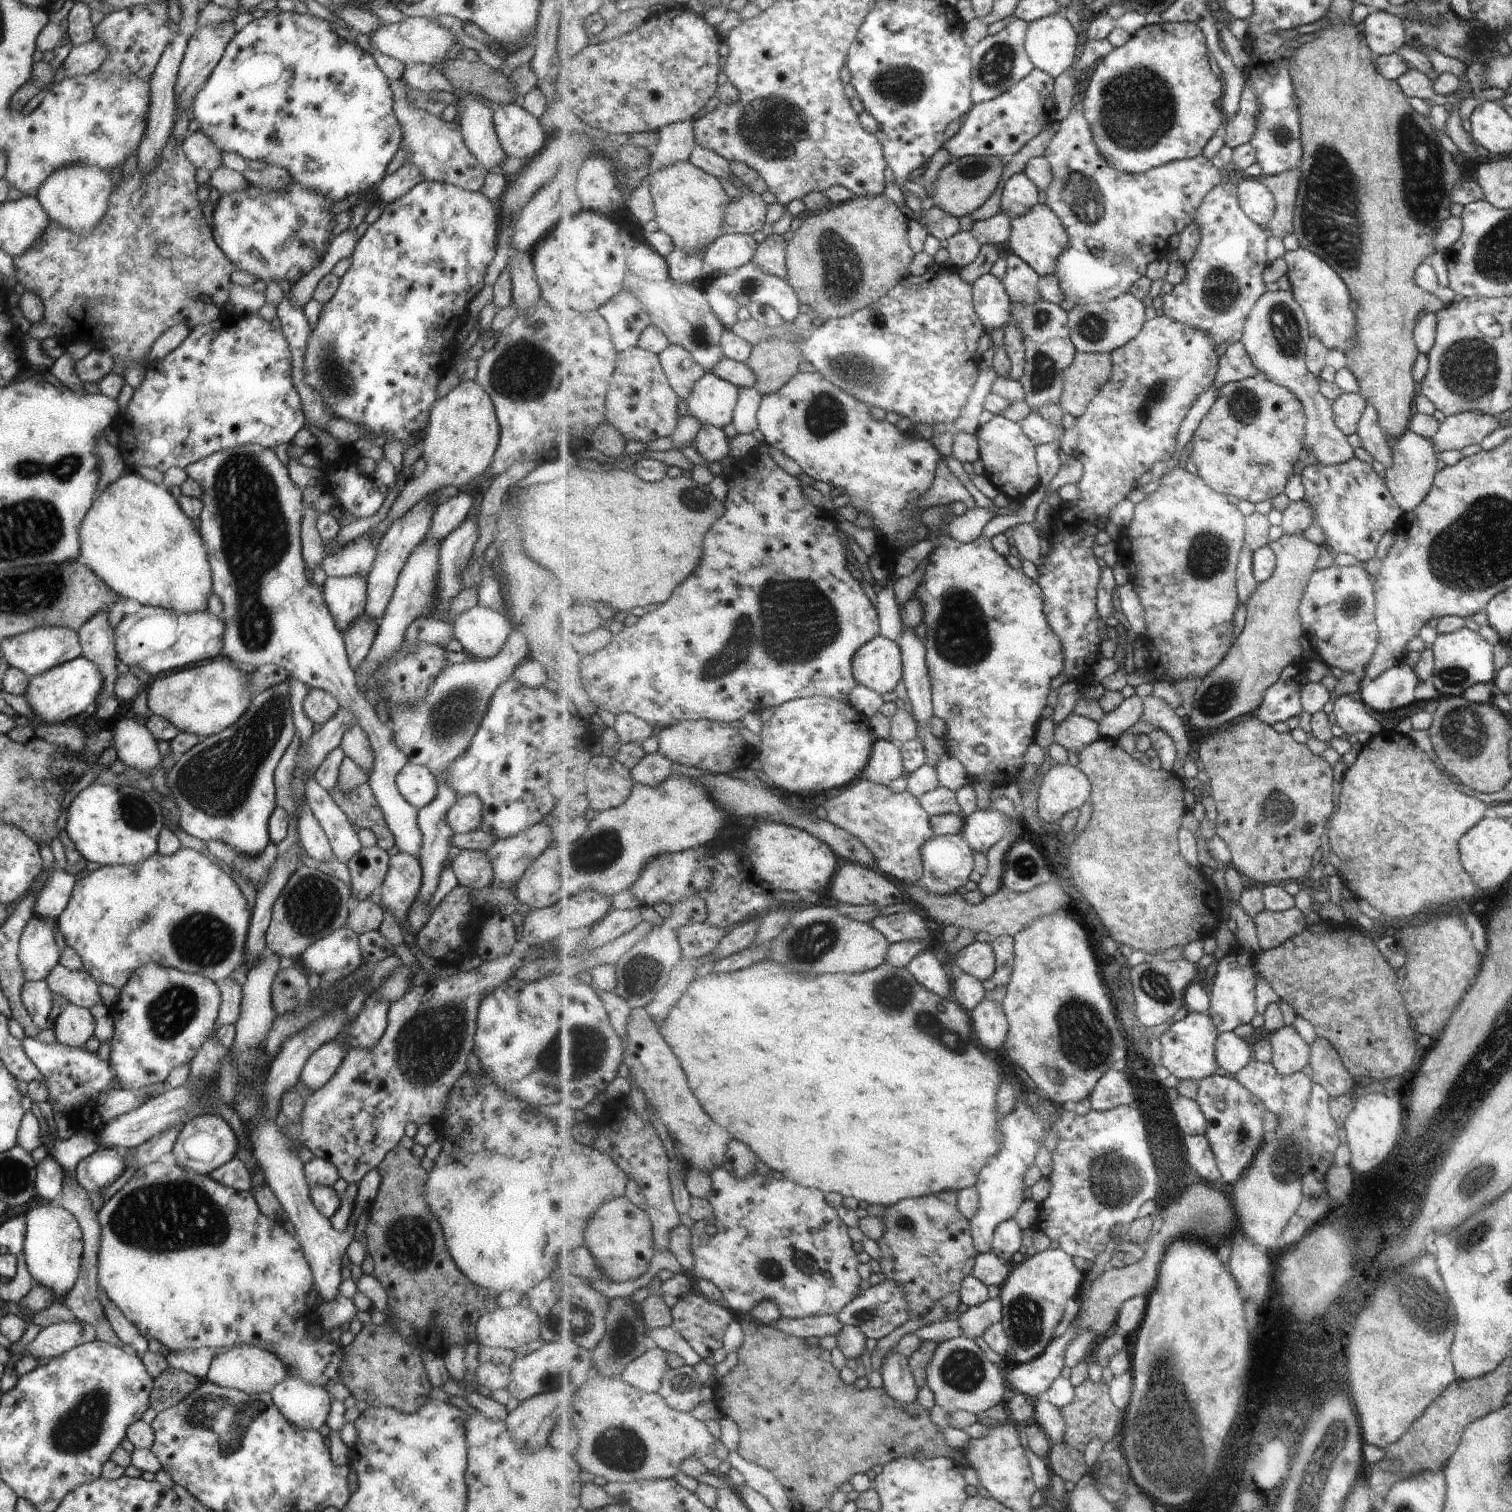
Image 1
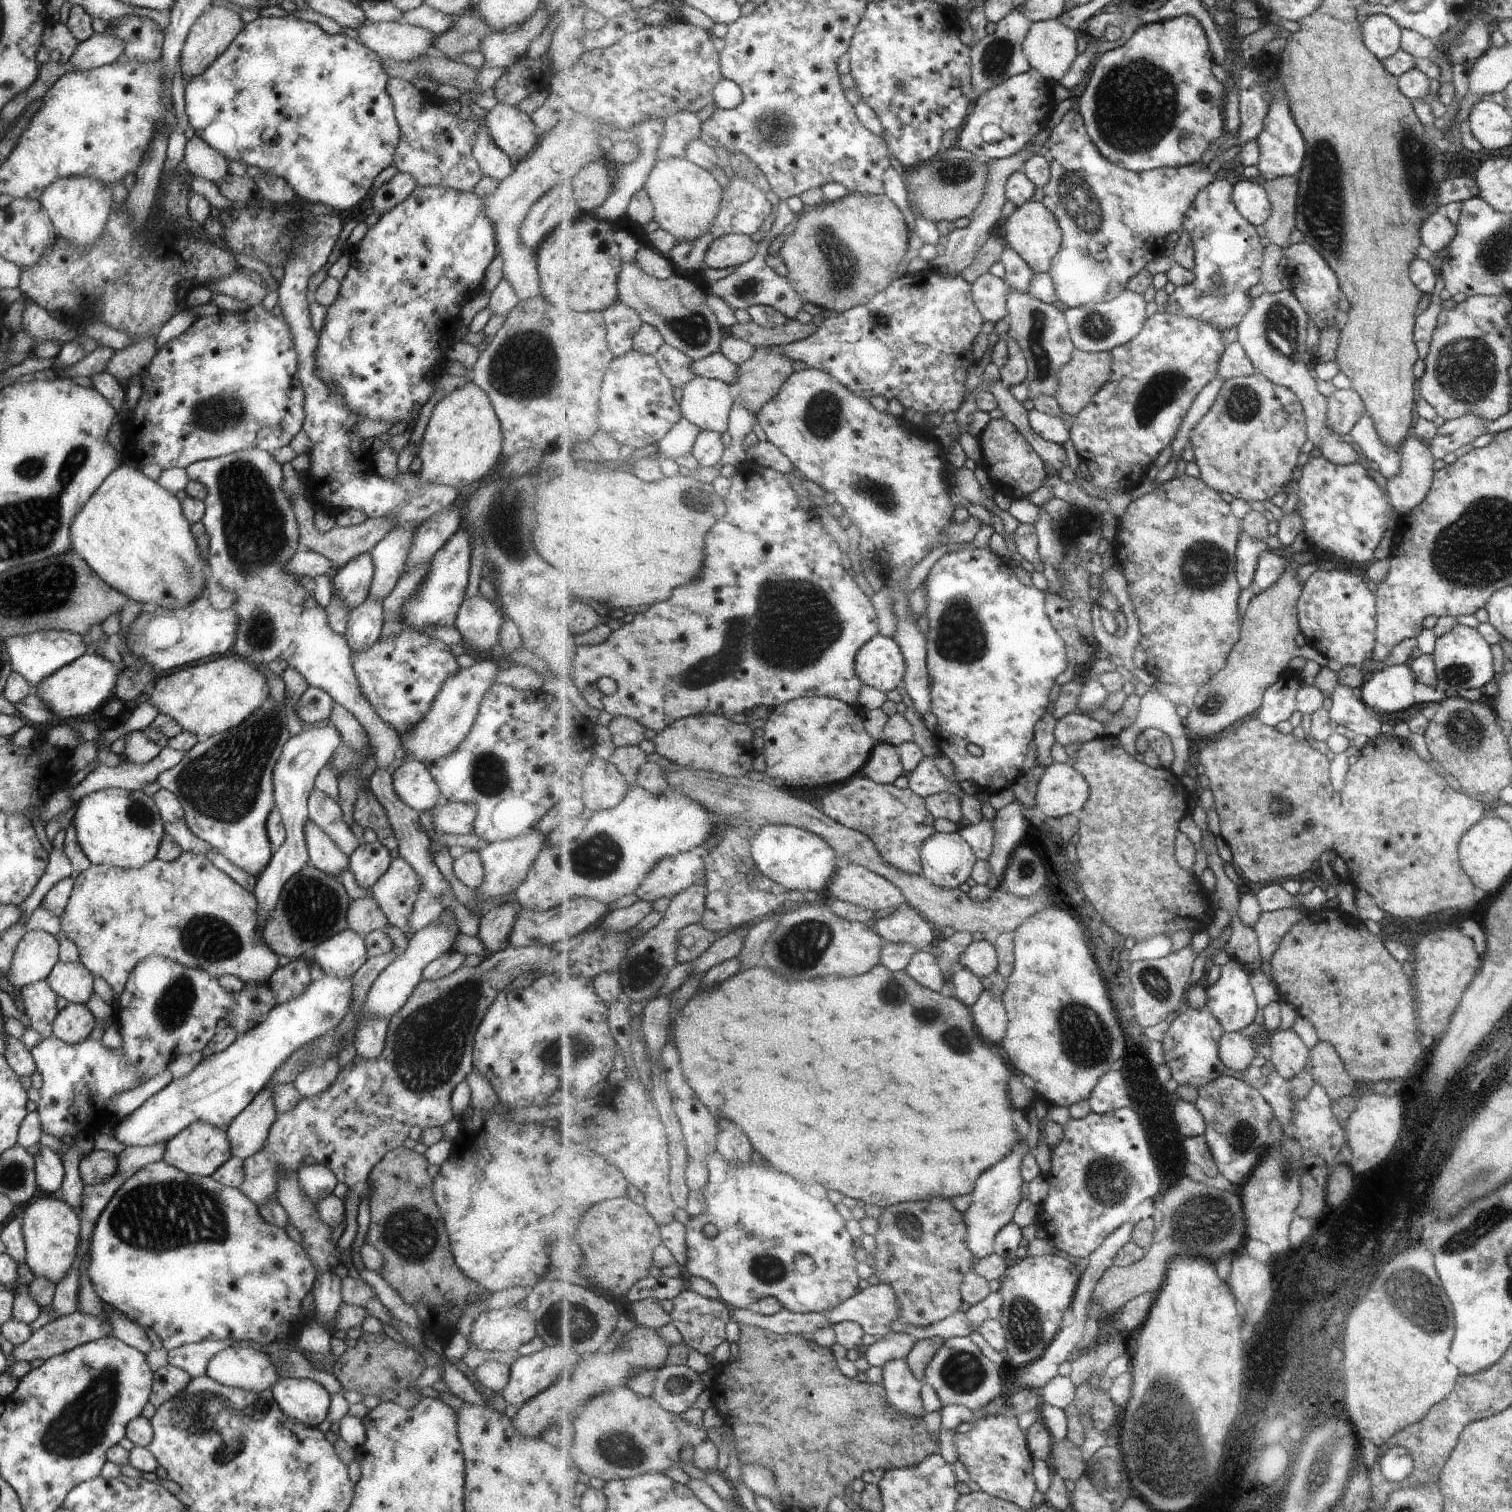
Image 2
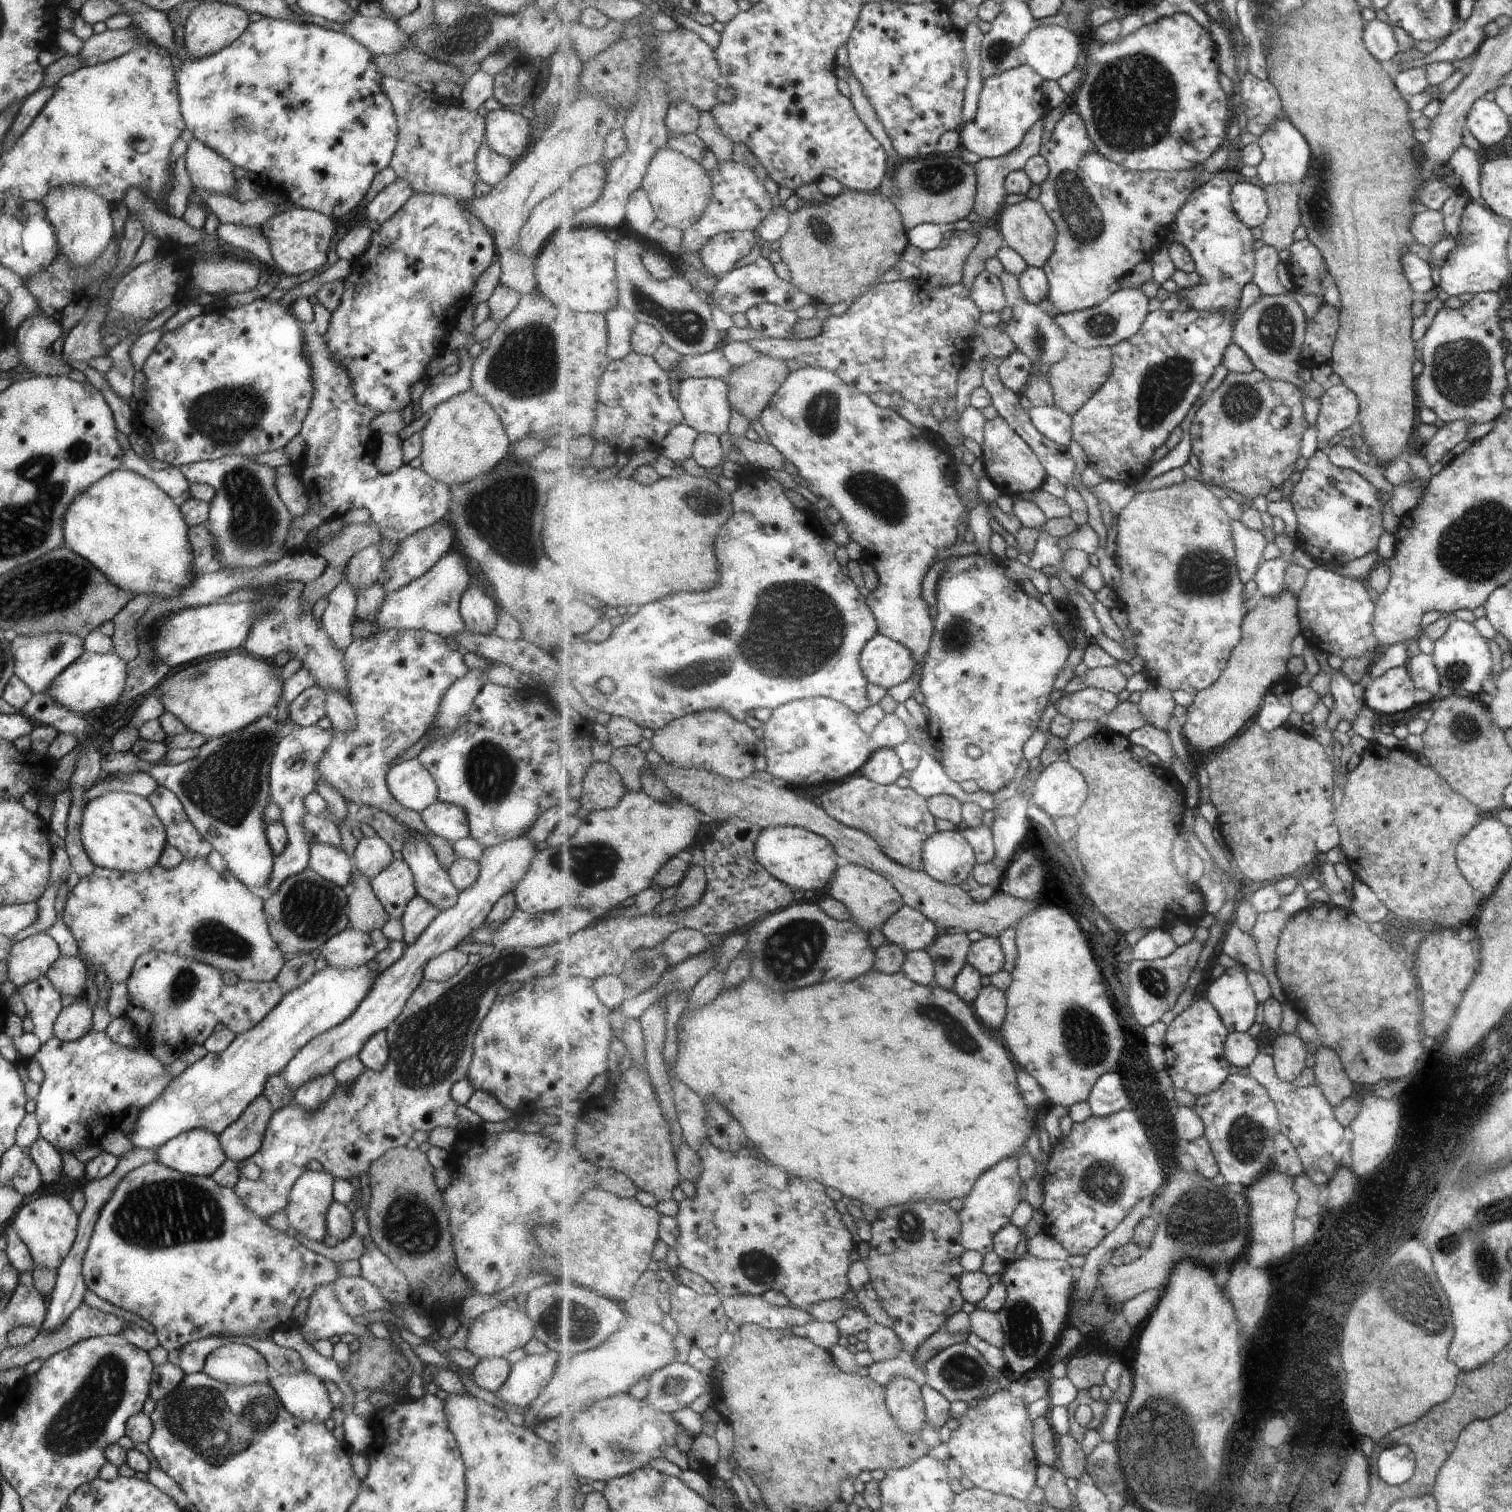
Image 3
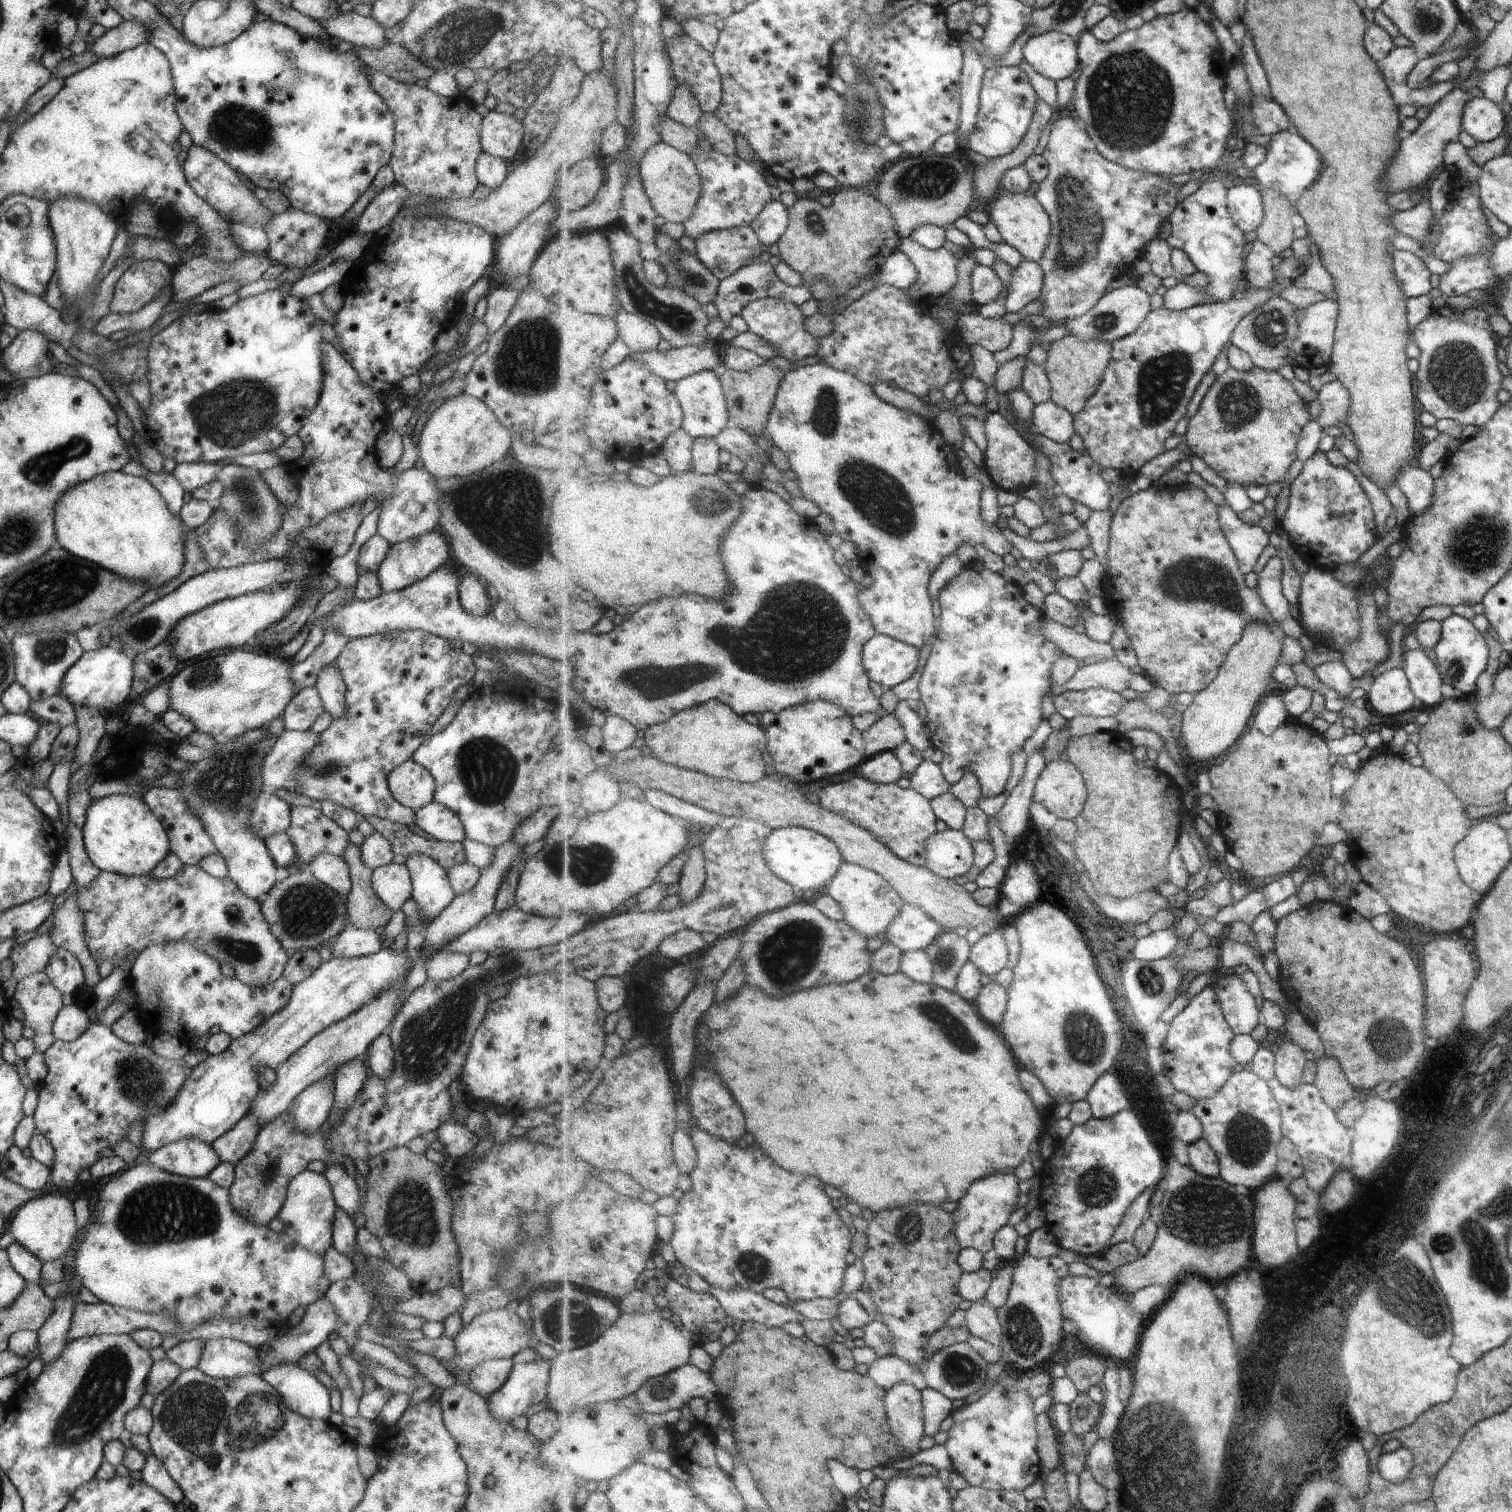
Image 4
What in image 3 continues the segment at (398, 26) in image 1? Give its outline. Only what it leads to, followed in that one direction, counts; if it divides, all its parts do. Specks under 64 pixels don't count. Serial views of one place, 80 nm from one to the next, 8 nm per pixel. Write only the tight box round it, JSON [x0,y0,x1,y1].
[341,13,410,55]

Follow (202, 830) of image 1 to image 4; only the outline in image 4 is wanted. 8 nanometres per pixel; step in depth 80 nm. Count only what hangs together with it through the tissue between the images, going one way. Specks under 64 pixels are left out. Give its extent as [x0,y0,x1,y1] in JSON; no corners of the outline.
[177,727,277,899]

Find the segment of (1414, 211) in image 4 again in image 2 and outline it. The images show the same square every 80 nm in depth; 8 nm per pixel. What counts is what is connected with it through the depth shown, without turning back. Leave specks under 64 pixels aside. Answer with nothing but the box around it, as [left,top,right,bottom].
[1419,210,1455,253]

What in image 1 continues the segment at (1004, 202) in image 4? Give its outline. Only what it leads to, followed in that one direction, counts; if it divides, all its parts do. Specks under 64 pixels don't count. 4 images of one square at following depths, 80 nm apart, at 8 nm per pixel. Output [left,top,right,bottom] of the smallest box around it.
[1007,204,1070,277]

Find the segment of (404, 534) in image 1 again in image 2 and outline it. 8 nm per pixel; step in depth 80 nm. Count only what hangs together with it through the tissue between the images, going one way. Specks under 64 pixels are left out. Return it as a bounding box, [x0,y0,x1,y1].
[368,528,416,601]

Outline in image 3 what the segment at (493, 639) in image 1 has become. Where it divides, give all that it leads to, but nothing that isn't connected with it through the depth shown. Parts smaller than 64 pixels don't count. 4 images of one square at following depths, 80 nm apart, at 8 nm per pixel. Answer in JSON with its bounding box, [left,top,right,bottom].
[459,581,497,635]

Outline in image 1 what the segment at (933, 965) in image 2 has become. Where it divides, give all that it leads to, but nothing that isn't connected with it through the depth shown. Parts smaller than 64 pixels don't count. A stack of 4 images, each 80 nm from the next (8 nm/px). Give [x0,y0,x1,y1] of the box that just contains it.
[908,949,951,998]

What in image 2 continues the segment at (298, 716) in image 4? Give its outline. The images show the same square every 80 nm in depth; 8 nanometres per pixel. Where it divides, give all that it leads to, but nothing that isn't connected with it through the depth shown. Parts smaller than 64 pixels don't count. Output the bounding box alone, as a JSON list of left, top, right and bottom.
[295,686,331,725]

